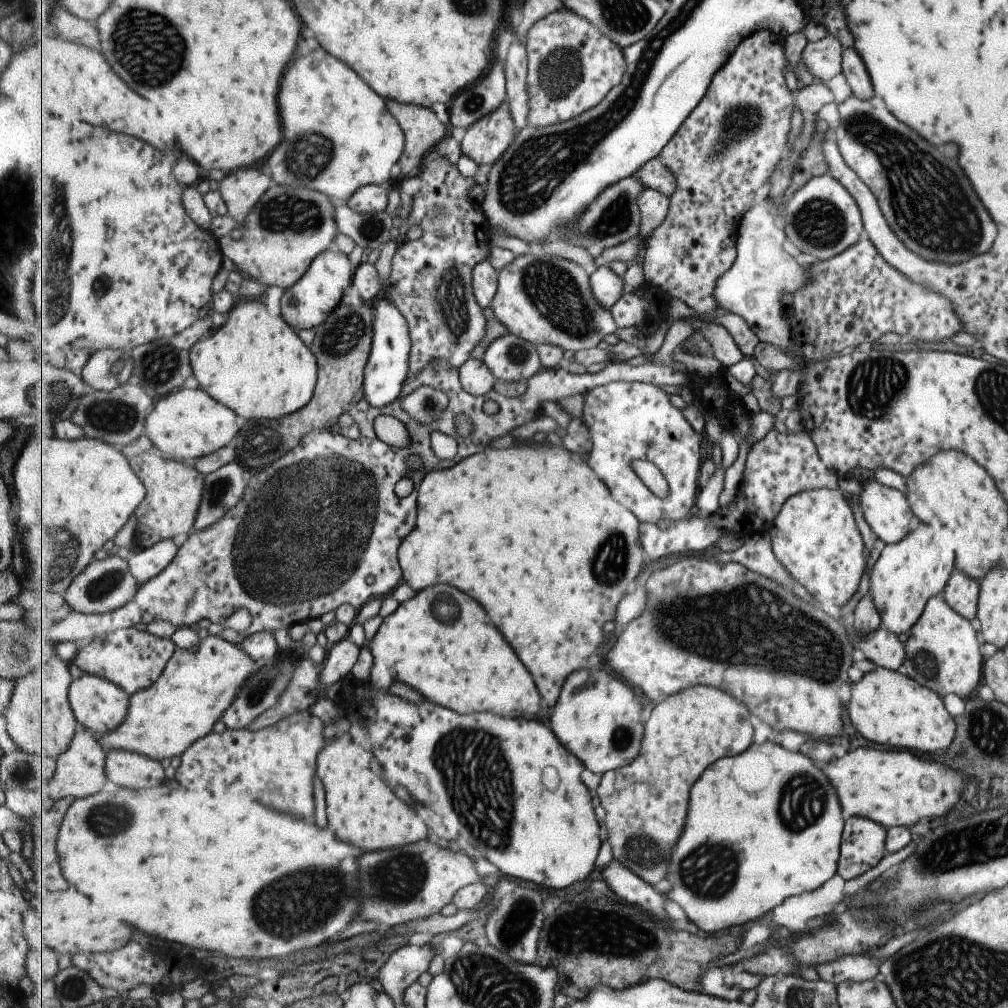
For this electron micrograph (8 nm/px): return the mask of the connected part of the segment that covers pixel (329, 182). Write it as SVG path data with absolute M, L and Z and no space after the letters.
M321 48L309 56L297 58L295 64L291 64L291 72L287 72L287 80L283 80L279 104L283 104L283 144L271 154L269 160L277 184L307 186L344 204L361 187L386 186L396 176L397 164L401 162L406 150L405 134L387 110L385 100L373 92L345 62L337 60Z

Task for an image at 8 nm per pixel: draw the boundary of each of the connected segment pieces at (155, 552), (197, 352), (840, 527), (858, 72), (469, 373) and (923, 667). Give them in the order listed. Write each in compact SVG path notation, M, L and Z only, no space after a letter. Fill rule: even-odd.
M172 539L162 540L150 549L144 549L128 561L131 572L138 578L140 586L159 576L178 555L179 548Z
M239 299L228 316L229 322L217 328L213 338L201 340L191 349L190 363L194 376L201 382L201 389L234 409L244 421L282 419L305 408L314 398L318 384L318 356L307 348L307 344L281 315L271 316L267 312L267 305L259 300Z
M816 488L790 496L769 530L772 534L775 554L793 575L793 578L813 596L816 604L827 601L841 607L853 596L863 574L864 544L857 530L857 525L853 522L853 514L851 514L845 498L841 496L840 490Z
M853 46L841 53L840 72L853 96L863 100L873 97L870 78Z
M469 358L459 369L463 388L474 395L486 395L494 390L496 376L483 360Z
M935 595L926 600L923 610L915 624L910 628L910 632L903 645L904 659L896 668L902 675L908 676L917 684L930 688L939 697L948 694L956 694L962 699L967 698L982 684L982 662L983 658L979 652L981 640L979 635L973 630L969 621L958 614L955 614L947 603L939 596Z

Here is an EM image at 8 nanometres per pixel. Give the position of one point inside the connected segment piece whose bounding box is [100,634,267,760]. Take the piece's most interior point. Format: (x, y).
(198, 686)

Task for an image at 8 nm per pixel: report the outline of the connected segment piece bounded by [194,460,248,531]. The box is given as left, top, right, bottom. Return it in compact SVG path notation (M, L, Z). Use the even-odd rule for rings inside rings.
M235 460L205 477L206 488L194 530L203 531L213 526L227 511L238 506L248 488L247 471Z

